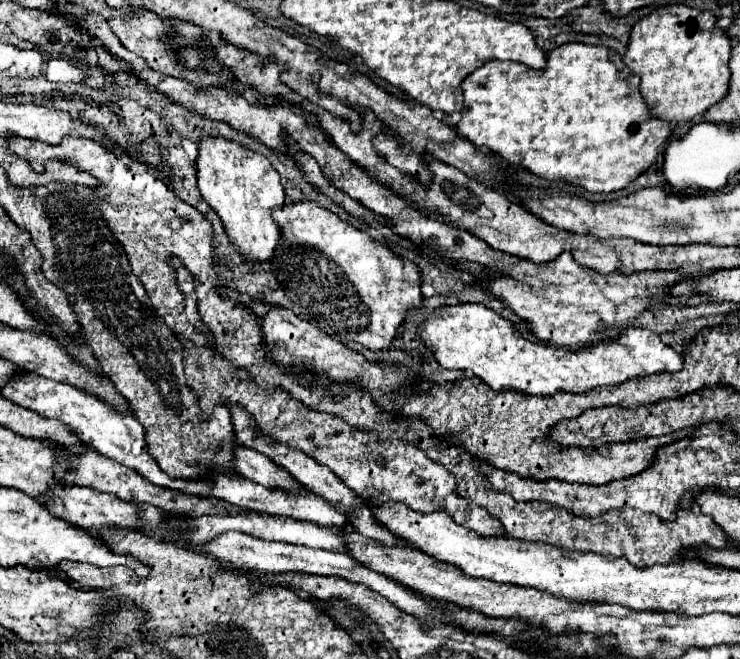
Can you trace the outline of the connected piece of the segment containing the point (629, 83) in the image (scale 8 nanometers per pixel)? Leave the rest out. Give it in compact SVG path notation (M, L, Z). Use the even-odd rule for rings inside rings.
M562 44L548 52L544 70L492 60L462 80L464 108L456 130L460 136L474 140L476 146L488 146L510 164L528 168L540 178L562 180L588 192L608 194L626 188L640 176L656 160L660 146L670 136L668 122L650 116L638 84L640 78L626 68L620 54L606 46Z

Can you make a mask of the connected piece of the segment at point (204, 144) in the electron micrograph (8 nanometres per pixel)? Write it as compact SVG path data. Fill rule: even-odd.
M222 136L204 138L198 148L196 170L198 190L222 220L230 244L252 266L258 262L270 262L280 244L280 228L276 228L272 212L284 206L286 194L280 184L280 176L270 166L268 158Z

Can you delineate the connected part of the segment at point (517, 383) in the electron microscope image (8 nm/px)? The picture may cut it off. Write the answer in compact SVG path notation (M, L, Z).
M454 304L436 310L418 330L434 350L436 360L448 370L466 370L484 380L494 392L516 390L532 396L554 396L558 392L590 392L602 386L618 386L632 378L682 370L684 356L664 344L656 332L628 328L616 340L604 340L592 348L568 350L544 342L532 342L516 334L510 320L484 304Z

